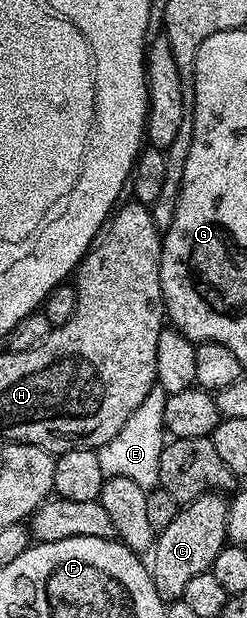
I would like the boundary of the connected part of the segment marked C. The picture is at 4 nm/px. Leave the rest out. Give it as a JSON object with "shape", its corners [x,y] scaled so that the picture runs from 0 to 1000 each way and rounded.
{"shape":[[[854,798],[794,804],[769,814],[749,816],[721,825],[713,837],[696,837],[696,850],[680,850],[680,856],[636,861],[599,916],[615,940],[632,947],[632,960],[656,971],[733,971],[745,947],[761,947],[777,934],[862,919],[874,895],[891,895],[923,879],[919,850],[919,809],[895,799]]]}

